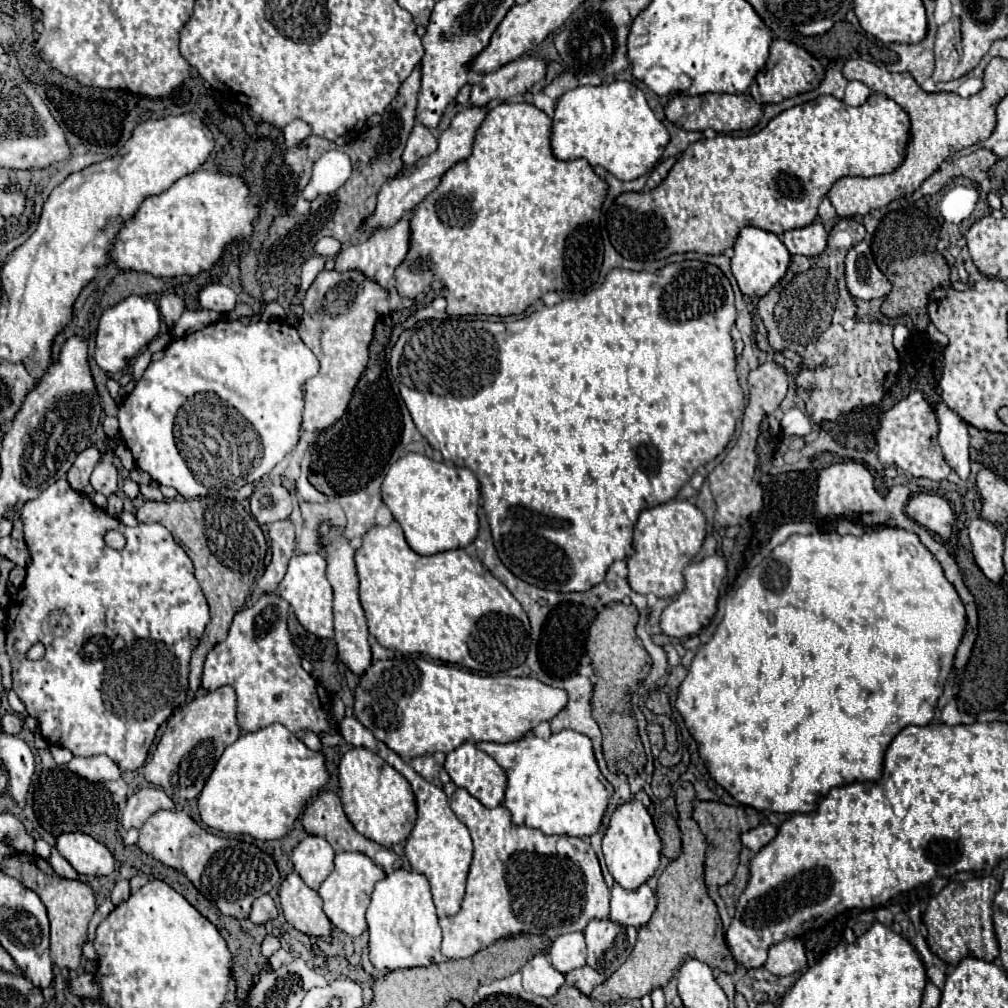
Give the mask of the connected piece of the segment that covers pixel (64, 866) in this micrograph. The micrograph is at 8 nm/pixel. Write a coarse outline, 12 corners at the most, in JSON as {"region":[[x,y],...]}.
{"region":[[51,848],[47,860],[53,870],[63,878],[77,878],[73,866]]}

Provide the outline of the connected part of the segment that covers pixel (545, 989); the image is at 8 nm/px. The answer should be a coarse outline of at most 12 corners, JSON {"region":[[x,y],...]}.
{"region":[[545,954],[523,966],[523,986],[553,996],[565,984]]}

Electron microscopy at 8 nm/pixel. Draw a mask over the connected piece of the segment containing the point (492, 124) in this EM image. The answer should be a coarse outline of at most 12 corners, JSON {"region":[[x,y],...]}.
{"region":[[503,102],[415,208],[401,298],[587,292],[609,186]]}

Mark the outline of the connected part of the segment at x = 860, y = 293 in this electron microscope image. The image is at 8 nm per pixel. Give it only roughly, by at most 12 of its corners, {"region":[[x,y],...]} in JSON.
{"region":[[867,242],[845,256],[851,296],[883,298],[891,282],[877,268]]}

